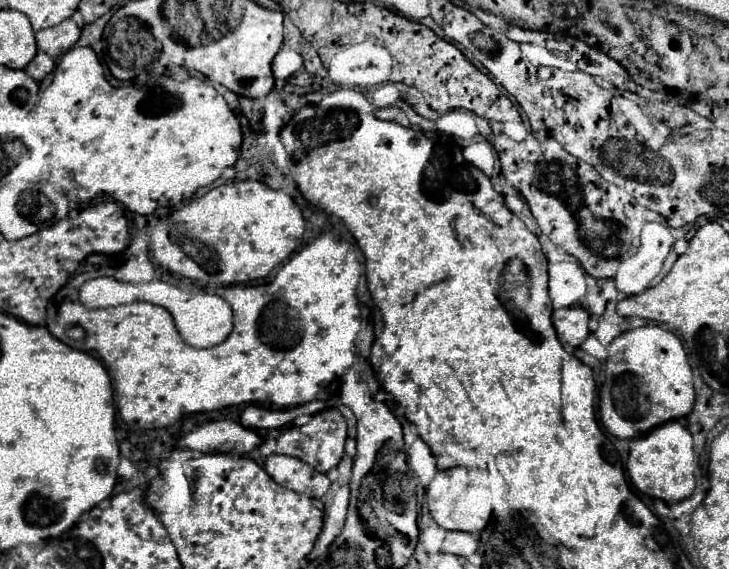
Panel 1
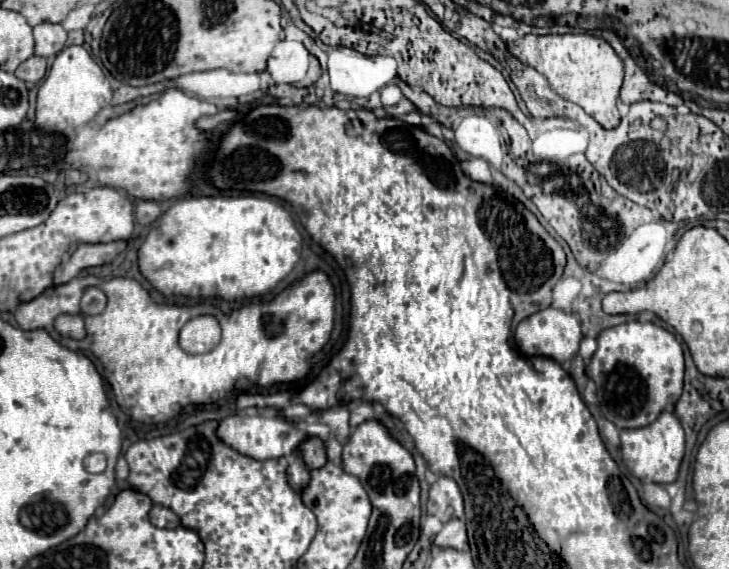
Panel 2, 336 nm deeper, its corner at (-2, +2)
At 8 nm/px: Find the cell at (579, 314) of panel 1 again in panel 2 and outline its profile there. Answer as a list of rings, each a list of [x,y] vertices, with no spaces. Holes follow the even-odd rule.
[[[549,307],[543,311],[537,311],[533,315],[529,315],[527,319],[523,319],[517,329],[515,329],[515,341],[517,341],[517,349],[525,355],[525,357],[549,357],[557,363],[565,363],[569,359],[573,359],[577,355],[579,349],[579,341],[581,341],[581,325],[577,321],[575,315],[565,313],[561,309]]]

